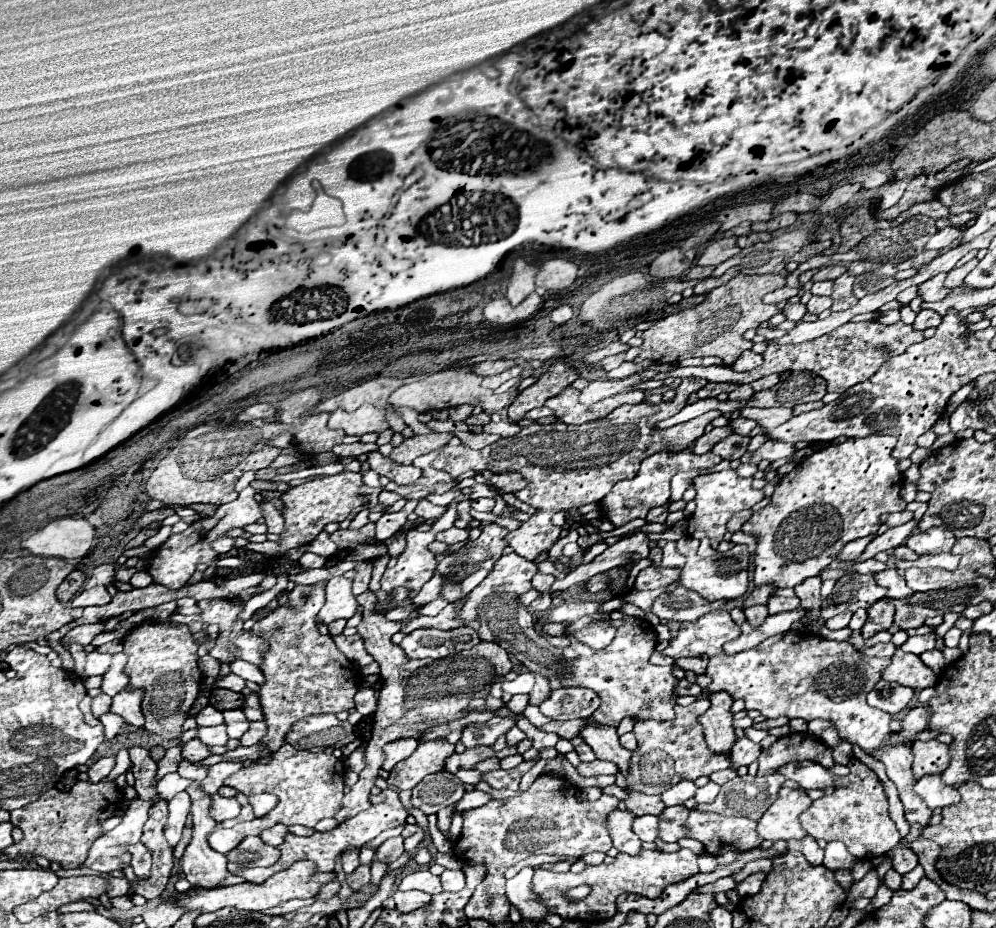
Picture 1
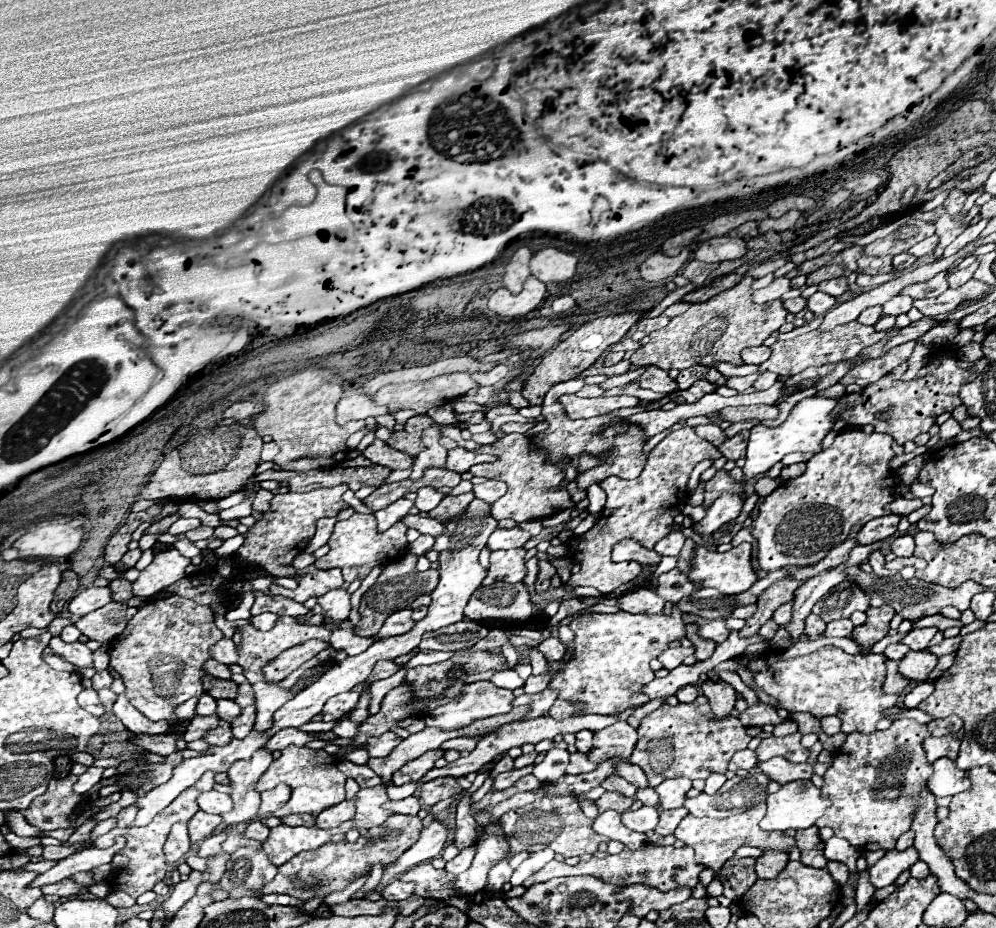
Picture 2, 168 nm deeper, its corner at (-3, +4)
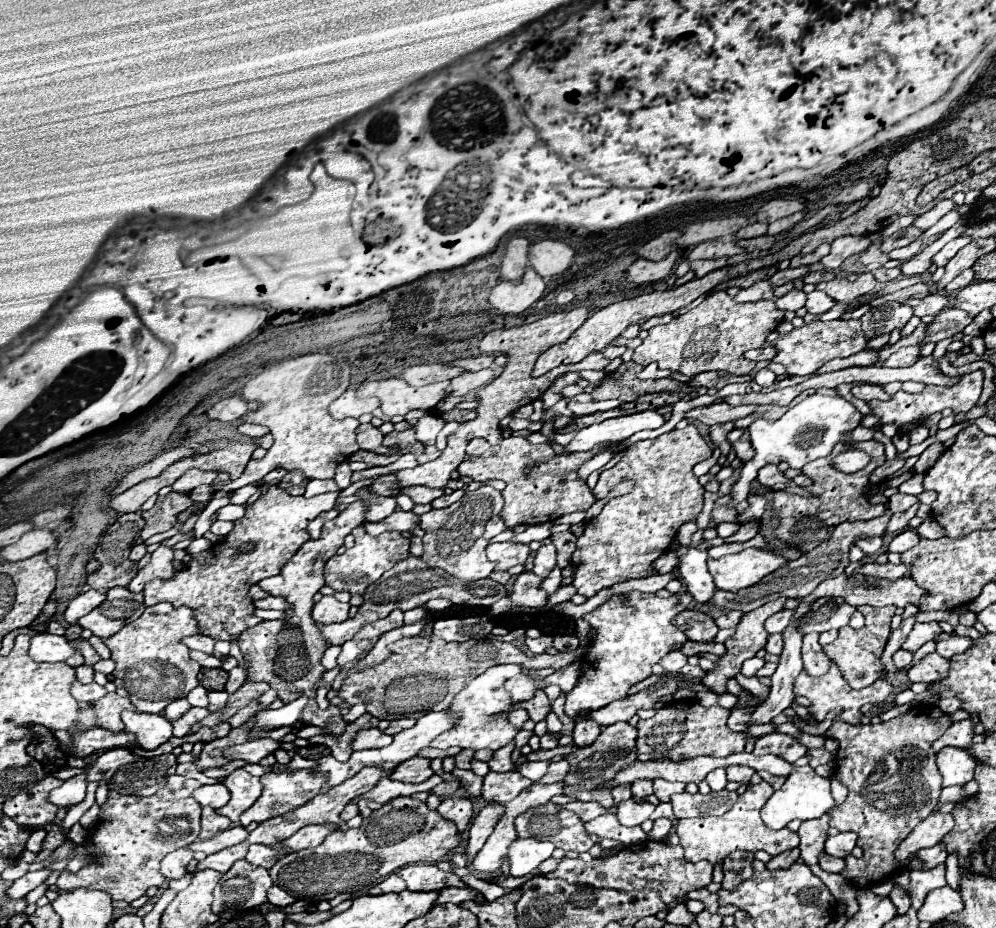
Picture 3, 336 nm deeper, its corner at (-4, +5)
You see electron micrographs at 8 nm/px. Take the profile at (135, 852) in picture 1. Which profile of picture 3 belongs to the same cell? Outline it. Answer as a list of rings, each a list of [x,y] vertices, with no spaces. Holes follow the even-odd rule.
[[[170,776],[166,786],[160,788],[154,796],[134,796],[134,794],[124,796],[110,790],[106,802],[100,808],[96,828],[88,834],[86,840],[86,844],[94,844],[96,848],[100,848],[102,856],[94,856],[78,872],[72,874],[62,872],[56,886],[64,892],[80,886],[96,888],[108,892],[112,900],[126,900],[126,902],[144,896],[144,892],[150,886],[162,886],[166,880],[160,874],[162,858],[198,840],[202,808],[196,800],[192,800],[192,792],[198,786],[200,786],[198,780],[182,778],[180,782],[174,782]],[[176,818],[186,818],[190,824],[188,830],[170,824]]]

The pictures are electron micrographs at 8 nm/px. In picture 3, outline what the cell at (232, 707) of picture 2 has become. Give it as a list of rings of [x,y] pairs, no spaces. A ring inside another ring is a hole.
[[[208,692],[208,710],[210,712],[216,712],[216,710],[222,710],[226,706],[226,700],[228,700],[228,692]]]

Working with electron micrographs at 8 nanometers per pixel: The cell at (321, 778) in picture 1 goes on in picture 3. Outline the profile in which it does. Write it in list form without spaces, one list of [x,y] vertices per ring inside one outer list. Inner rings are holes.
[[[252,844],[248,854],[246,854],[246,860],[254,866],[262,866],[262,868],[272,868],[274,862],[278,860],[276,852],[272,848],[266,848],[266,846],[258,846],[258,844]]]

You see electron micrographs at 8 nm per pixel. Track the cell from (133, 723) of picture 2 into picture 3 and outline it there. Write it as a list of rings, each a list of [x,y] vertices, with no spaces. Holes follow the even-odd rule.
[[[126,710],[122,712],[122,722],[126,724],[126,730],[136,736],[142,750],[156,750],[172,736],[172,724],[156,714],[136,714]]]

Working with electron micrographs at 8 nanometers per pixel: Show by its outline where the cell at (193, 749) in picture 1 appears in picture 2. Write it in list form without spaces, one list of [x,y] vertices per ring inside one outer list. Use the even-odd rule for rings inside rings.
[[[165,733],[165,735],[137,735],[133,739],[135,745],[141,745],[145,751],[151,751],[155,755],[171,755],[171,753],[177,753],[181,751],[177,747],[177,735],[175,733]]]

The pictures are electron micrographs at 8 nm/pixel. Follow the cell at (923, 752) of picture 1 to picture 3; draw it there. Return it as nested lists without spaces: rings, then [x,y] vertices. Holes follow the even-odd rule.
[[[970,714],[970,718],[954,722],[936,742],[934,742],[934,750],[942,750],[946,746],[956,746],[956,748],[968,748],[972,744],[974,738],[974,726],[978,724],[978,714]]]

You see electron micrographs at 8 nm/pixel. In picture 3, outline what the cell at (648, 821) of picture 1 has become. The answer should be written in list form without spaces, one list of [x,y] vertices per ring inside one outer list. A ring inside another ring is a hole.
[[[624,800],[616,804],[616,818],[624,824],[624,826],[638,826],[644,820],[650,818],[650,814],[654,812],[654,804],[646,802],[646,804],[638,804],[634,800]]]

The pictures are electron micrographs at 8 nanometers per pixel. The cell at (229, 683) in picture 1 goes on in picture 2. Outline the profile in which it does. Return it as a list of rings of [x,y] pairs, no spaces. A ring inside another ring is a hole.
[[[209,659],[209,661],[205,663],[205,669],[207,669],[213,677],[231,679],[231,671],[229,671],[229,667],[227,667],[227,665],[223,665],[223,663],[217,663],[215,659]]]

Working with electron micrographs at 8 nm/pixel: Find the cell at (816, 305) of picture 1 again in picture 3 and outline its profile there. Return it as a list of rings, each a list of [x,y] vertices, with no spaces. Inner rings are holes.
[[[814,290],[808,294],[808,300],[806,300],[806,310],[814,316],[820,316],[824,314],[826,310],[830,310],[834,306],[834,300],[830,296],[826,296],[824,292],[820,290]]]

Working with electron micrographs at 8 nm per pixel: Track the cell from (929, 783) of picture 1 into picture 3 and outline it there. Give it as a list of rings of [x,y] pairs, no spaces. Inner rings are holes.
[[[942,748],[936,754],[936,764],[942,774],[942,786],[964,786],[974,778],[976,758],[970,756],[968,748]]]

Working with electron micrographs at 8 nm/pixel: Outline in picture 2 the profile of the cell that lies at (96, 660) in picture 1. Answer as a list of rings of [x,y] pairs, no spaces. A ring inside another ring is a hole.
[[[53,637],[51,643],[49,643],[51,651],[59,657],[63,657],[65,661],[77,665],[79,669],[85,669],[85,667],[93,667],[93,651],[83,645],[83,643],[65,643],[61,637]]]

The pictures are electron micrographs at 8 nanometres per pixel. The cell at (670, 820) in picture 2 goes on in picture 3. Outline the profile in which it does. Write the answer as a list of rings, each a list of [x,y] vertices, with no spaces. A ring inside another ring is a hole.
[[[658,818],[654,822],[654,828],[648,832],[648,840],[664,840],[672,828],[672,822],[668,818]]]

